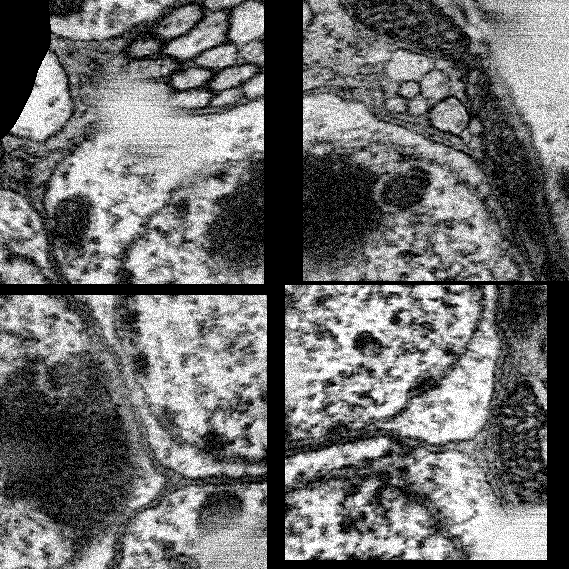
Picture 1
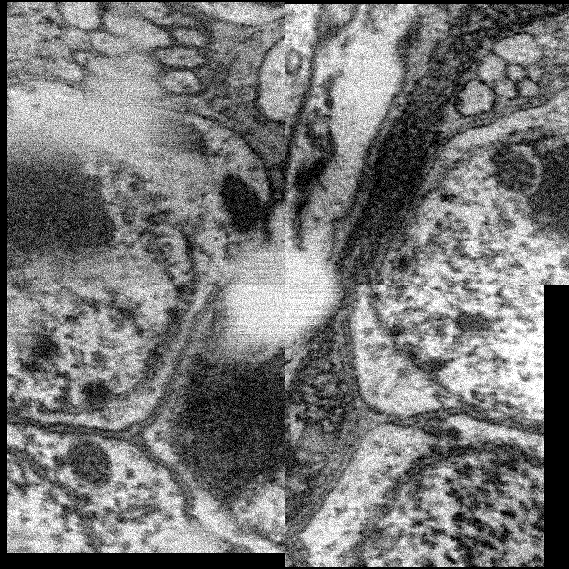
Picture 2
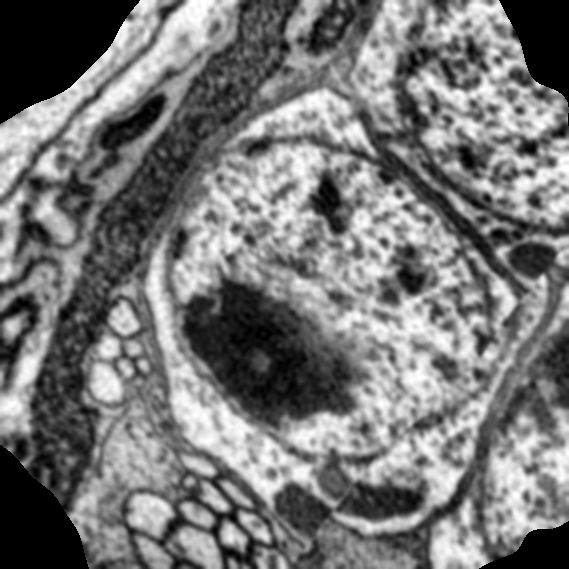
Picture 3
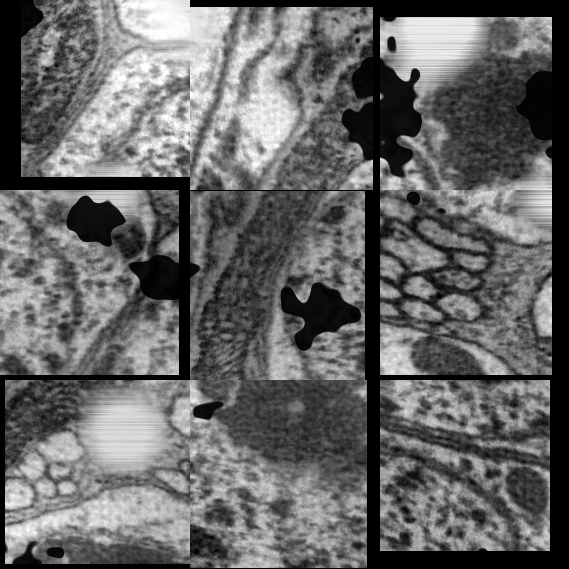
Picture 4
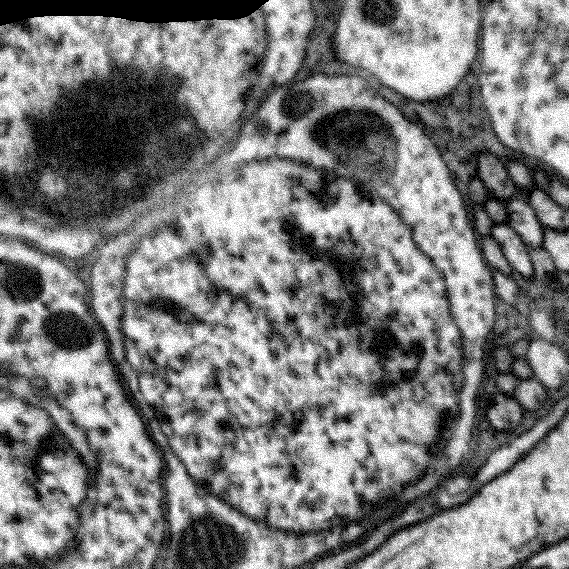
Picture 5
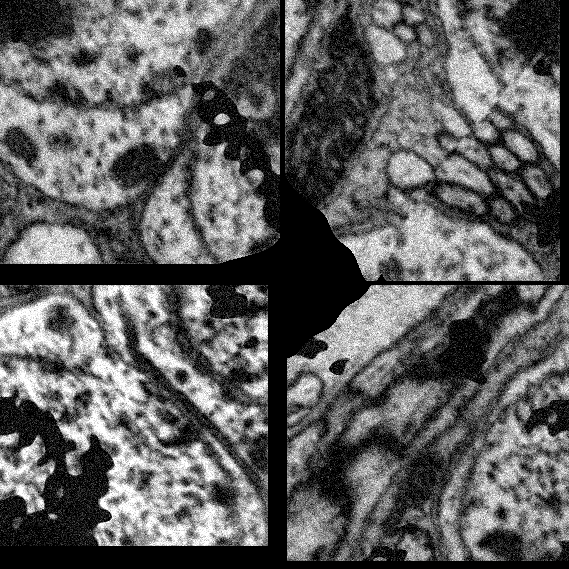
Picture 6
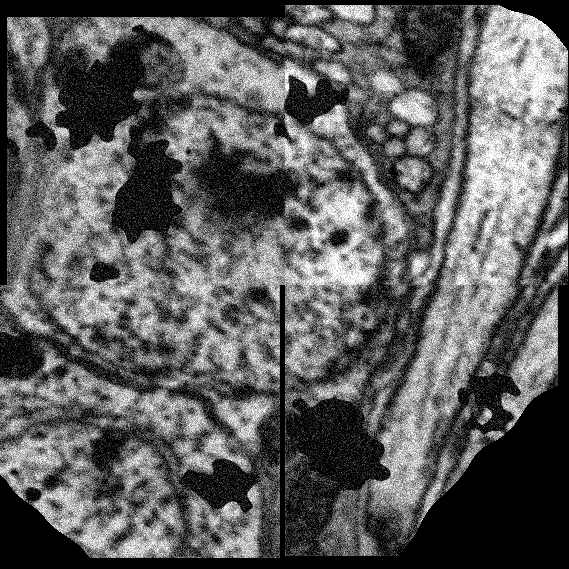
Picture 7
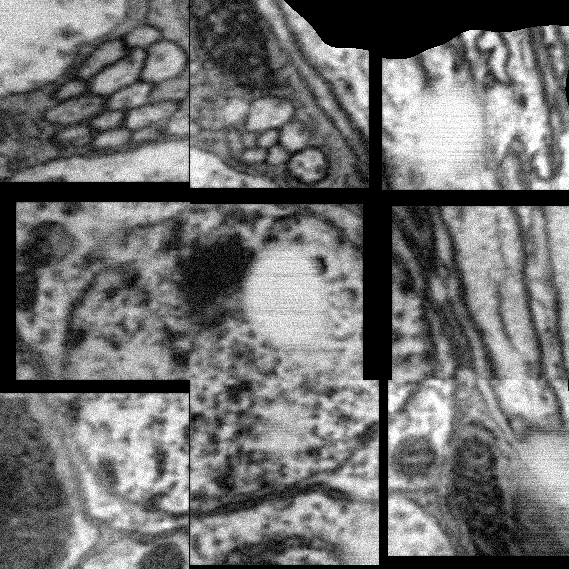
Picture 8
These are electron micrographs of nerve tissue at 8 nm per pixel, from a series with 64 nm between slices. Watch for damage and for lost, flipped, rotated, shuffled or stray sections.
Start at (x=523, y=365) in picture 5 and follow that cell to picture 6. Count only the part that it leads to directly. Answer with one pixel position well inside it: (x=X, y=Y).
(x=403, y=30)

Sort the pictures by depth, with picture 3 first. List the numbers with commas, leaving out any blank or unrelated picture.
3, 4, 2, 1, 6, 8, 7, 5

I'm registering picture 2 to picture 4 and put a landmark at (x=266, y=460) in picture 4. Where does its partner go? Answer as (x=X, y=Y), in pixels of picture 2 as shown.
(x=565, y=247)

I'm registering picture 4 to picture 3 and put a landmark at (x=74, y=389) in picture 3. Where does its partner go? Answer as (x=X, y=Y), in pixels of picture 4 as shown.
(x=53, y=417)

